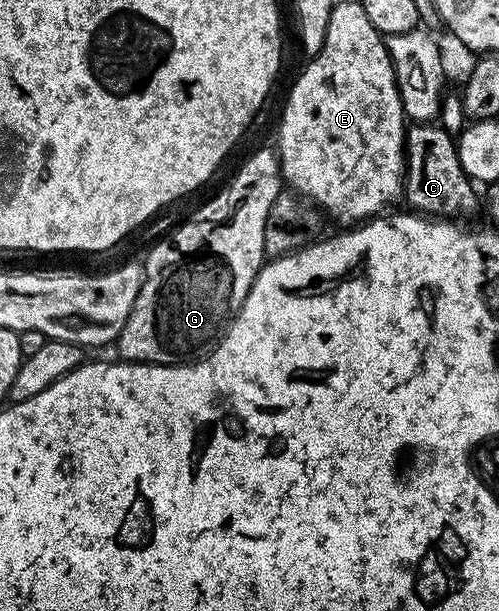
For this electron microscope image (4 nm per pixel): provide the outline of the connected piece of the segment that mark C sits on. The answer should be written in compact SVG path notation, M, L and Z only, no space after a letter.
M411 124L405 130L405 177L403 179L403 192L405 195L405 202L412 206L414 213L419 216L434 216L439 220L463 220L466 214L480 213L481 210L481 194L477 191L476 183L473 179L464 172L461 168L461 160L459 159L459 148L456 139L448 134L439 124Z

